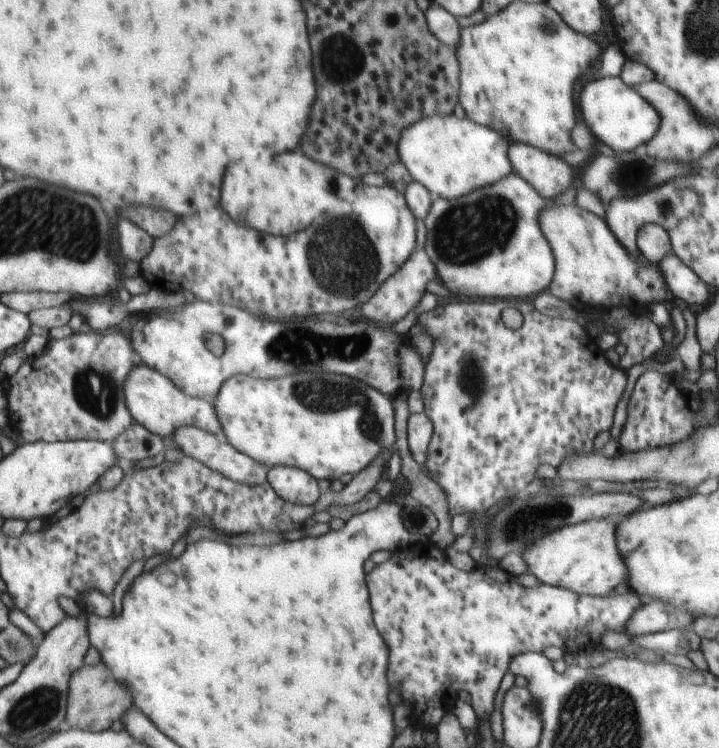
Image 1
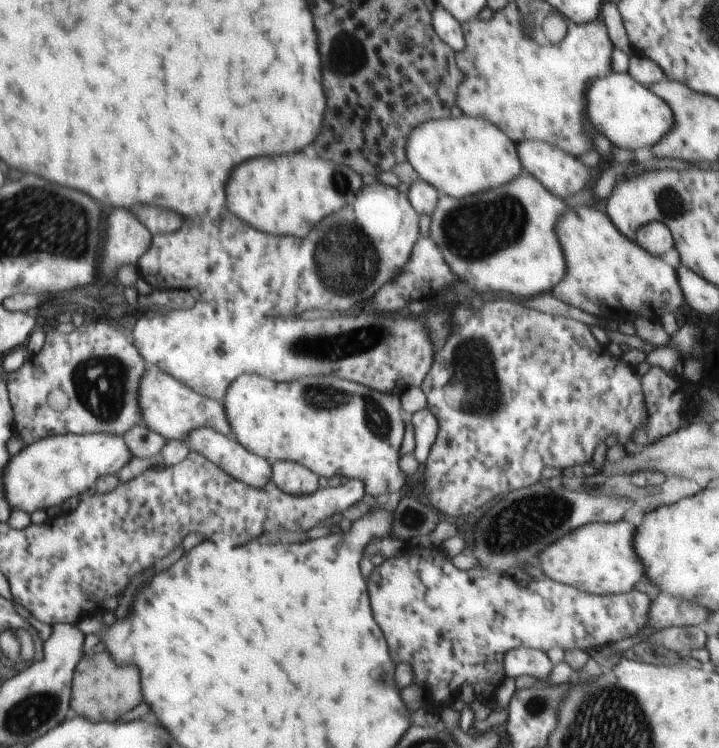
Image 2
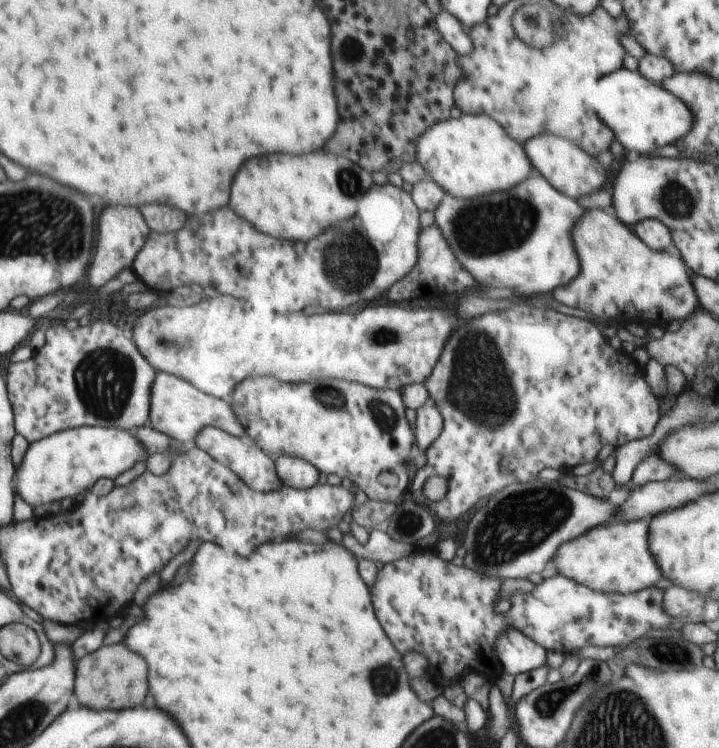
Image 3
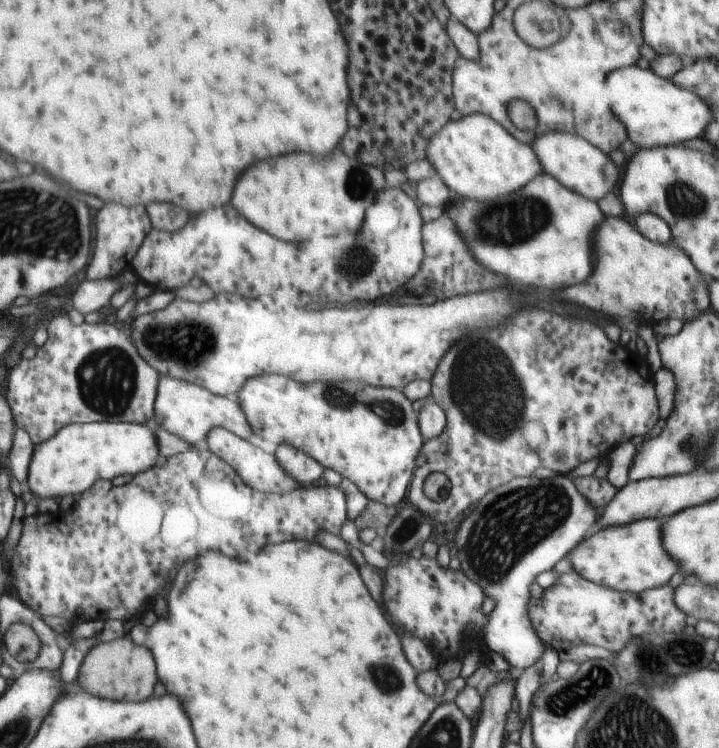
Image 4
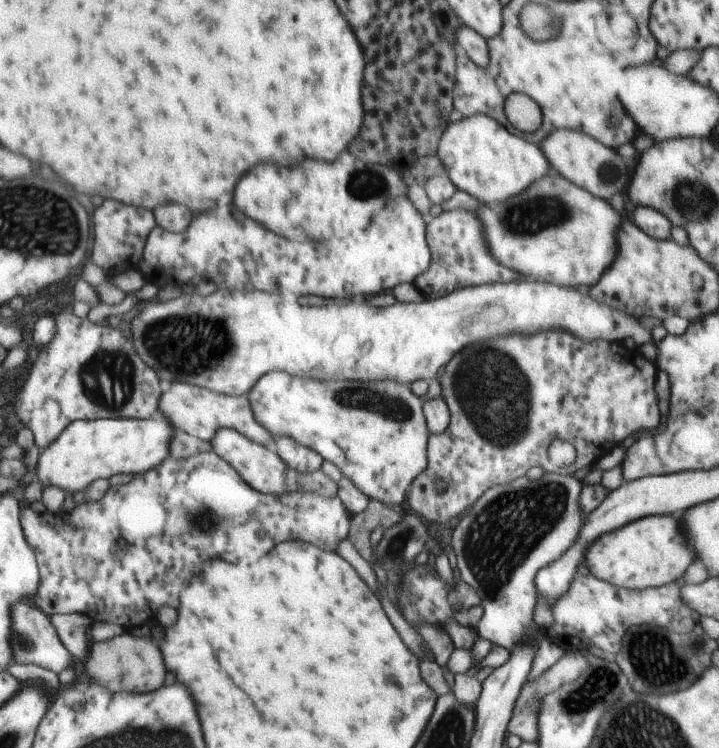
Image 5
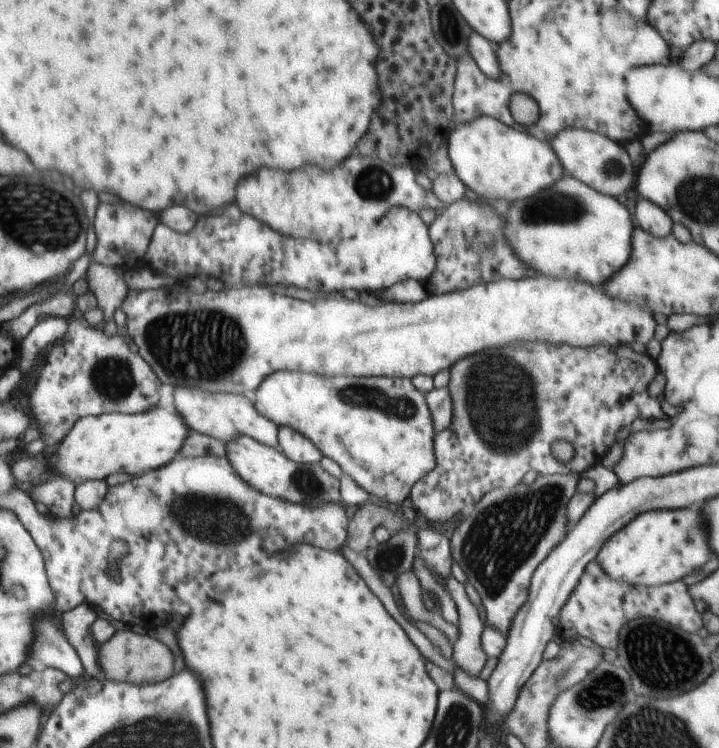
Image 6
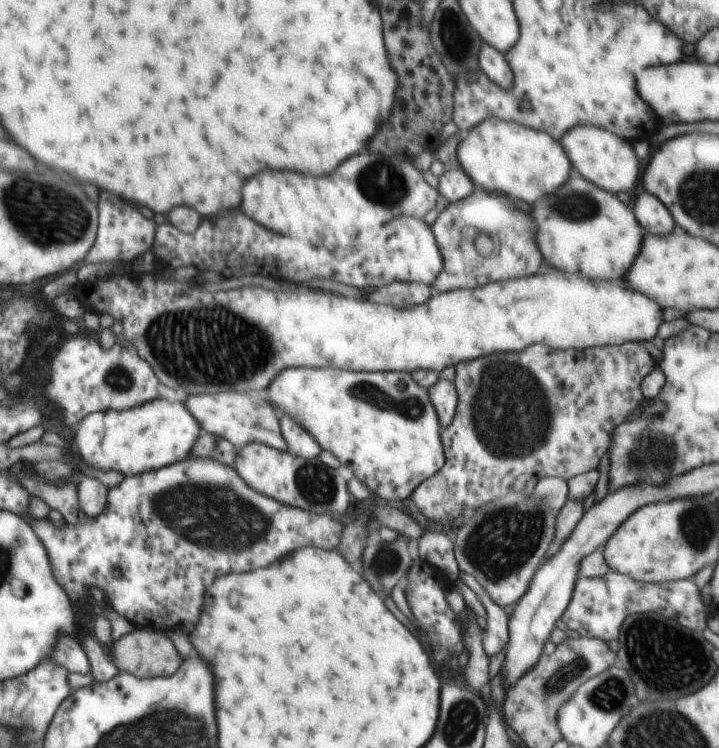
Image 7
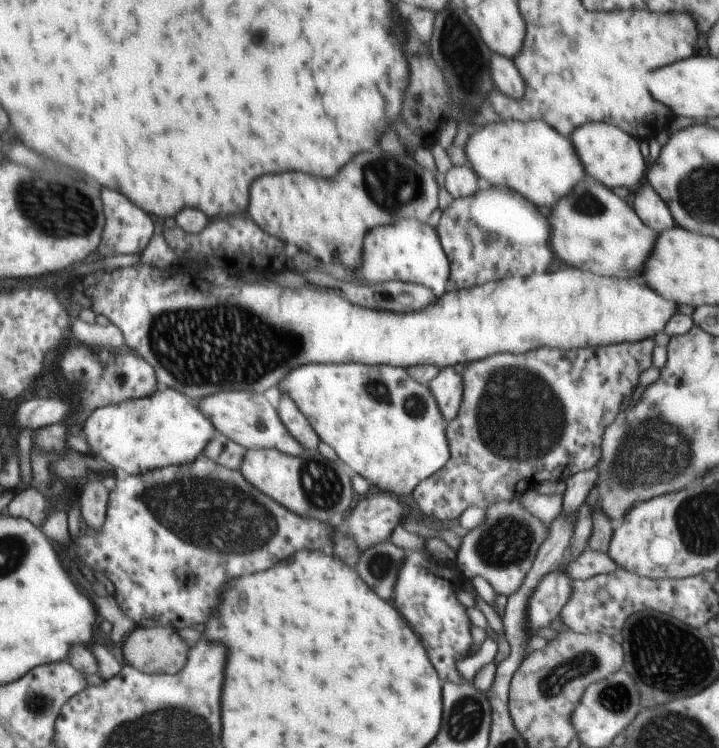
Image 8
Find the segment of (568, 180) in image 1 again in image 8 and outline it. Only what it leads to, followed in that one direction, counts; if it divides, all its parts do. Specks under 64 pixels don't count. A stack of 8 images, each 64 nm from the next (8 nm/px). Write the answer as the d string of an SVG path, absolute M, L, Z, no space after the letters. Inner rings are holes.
M588 122L582 128L574 130L569 136L586 170L586 176L594 178L596 182L602 182L606 188L610 190L620 186L634 188L645 177L648 161L640 152L640 142L628 136L626 132L622 132L618 126L604 124L604 122Z

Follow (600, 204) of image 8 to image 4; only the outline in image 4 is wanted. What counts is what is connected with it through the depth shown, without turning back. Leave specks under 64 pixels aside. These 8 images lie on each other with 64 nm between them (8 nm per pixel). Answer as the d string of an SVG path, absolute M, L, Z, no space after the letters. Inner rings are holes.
M544 172L536 174L530 182L526 183L524 188L520 188L520 190L516 190L516 192L512 192L512 194L494 198L494 200L476 200L476 202L472 202L472 200L464 198L462 203L454 204L454 206L450 206L450 208L444 208L442 216L448 216L448 220L454 222L458 234L466 240L472 256L474 256L474 258L480 258L480 262L482 262L486 268L490 268L490 270L496 272L496 274L504 274L516 288L536 288L536 290L551 291L558 291L559 289L568 288L568 286L574 286L574 284L580 284L580 282L586 282L586 280L592 276L592 270L594 270L594 234L596 234L596 228L604 222L604 214L602 214L602 210L600 210L600 206L598 206L596 202L592 202L592 200L584 198L584 195L576 194L576 192L564 188L556 178L552 178L550 174L544 174Z

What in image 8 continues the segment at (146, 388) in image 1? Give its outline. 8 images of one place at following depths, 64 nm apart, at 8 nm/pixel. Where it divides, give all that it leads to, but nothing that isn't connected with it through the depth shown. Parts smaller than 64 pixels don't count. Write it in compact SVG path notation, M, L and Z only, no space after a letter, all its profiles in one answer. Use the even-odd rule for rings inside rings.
M240 390L219 392L193 403L198 406L198 410L206 418L210 418L210 422L214 424L218 433L234 440L236 444L244 446L247 450L270 448L292 456L300 456L305 453L304 446L300 446L300 442L296 438L292 438L292 434L288 434L278 411L272 407L262 393Z

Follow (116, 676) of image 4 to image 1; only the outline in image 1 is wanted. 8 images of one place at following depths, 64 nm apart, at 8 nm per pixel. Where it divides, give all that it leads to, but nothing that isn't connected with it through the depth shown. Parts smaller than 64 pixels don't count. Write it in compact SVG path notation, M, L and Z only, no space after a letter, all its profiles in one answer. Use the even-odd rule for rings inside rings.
M94 664L88 667L82 665L72 673L69 682L68 706L66 706L70 726L78 724L78 726L84 726L86 730L100 732L104 728L110 728L118 718L123 718L124 712L130 706L134 706L132 692L124 684L108 676L106 664L100 664L100 666Z

